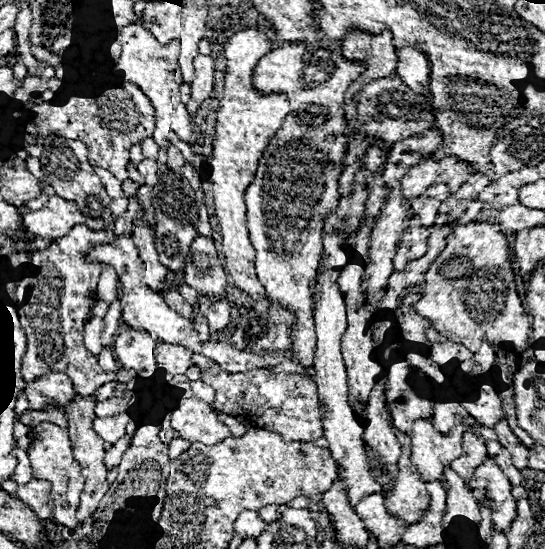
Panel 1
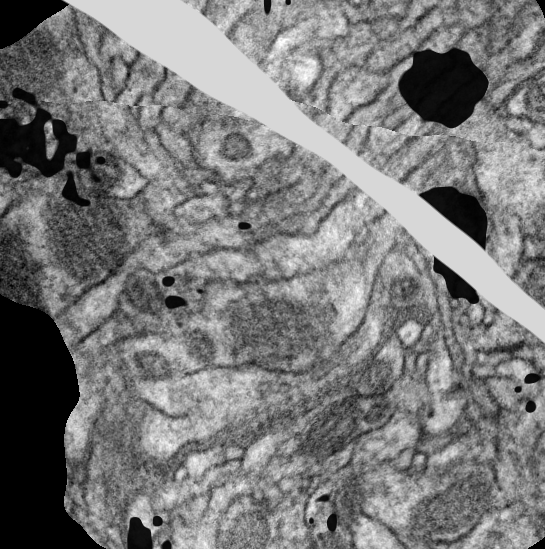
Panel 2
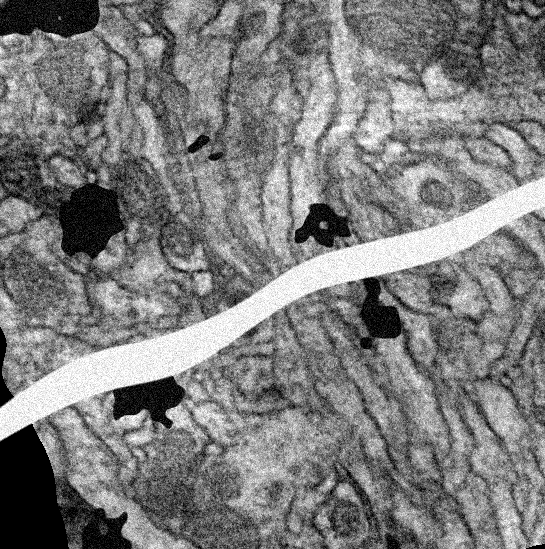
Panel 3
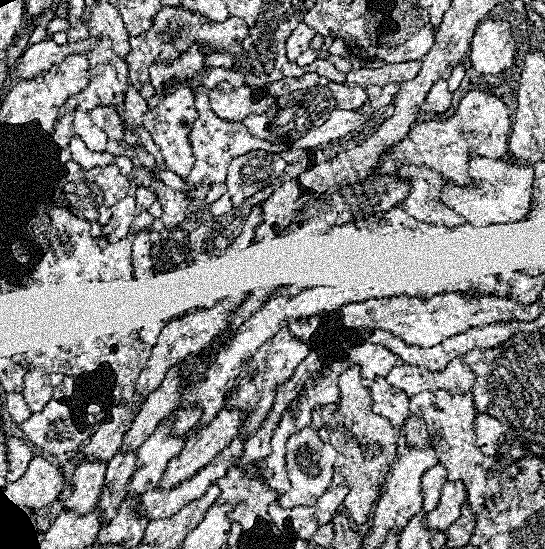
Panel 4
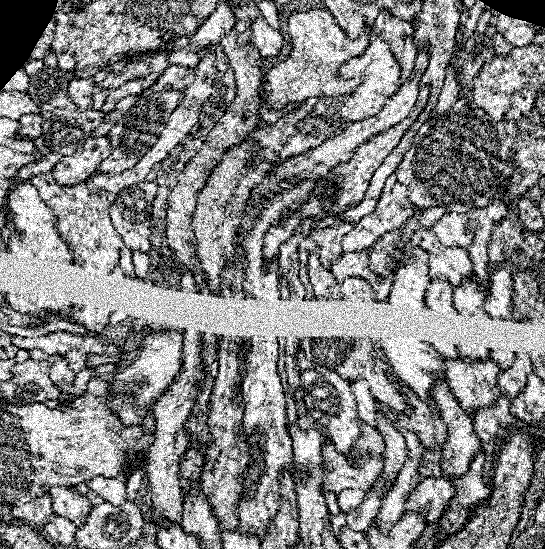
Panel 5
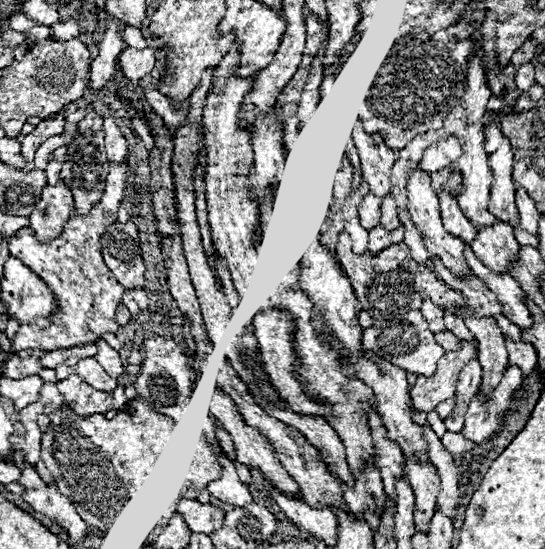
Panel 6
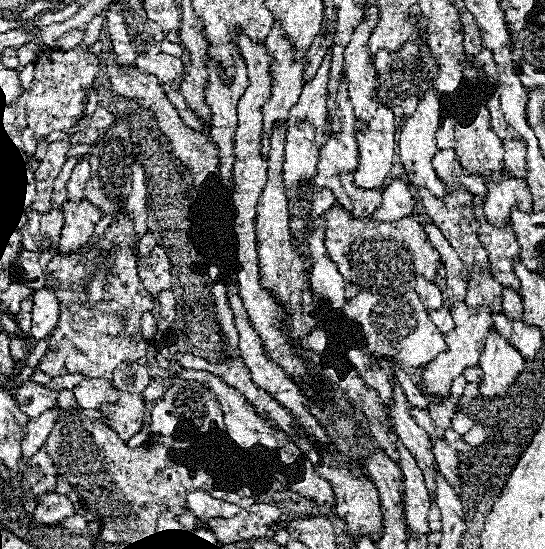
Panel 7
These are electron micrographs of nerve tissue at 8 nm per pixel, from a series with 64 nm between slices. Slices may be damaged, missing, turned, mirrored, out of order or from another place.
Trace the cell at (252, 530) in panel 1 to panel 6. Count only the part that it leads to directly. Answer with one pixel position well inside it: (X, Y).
(230, 489)

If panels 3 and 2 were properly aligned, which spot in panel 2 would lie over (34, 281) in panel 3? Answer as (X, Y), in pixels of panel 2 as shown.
(448, 505)

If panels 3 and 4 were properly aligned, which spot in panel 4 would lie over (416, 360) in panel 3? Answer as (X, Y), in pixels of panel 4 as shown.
(223, 452)

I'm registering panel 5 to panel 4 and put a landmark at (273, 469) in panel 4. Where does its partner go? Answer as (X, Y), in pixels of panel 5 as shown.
(313, 431)

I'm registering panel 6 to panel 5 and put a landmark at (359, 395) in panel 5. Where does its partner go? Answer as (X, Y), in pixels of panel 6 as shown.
(433, 316)

